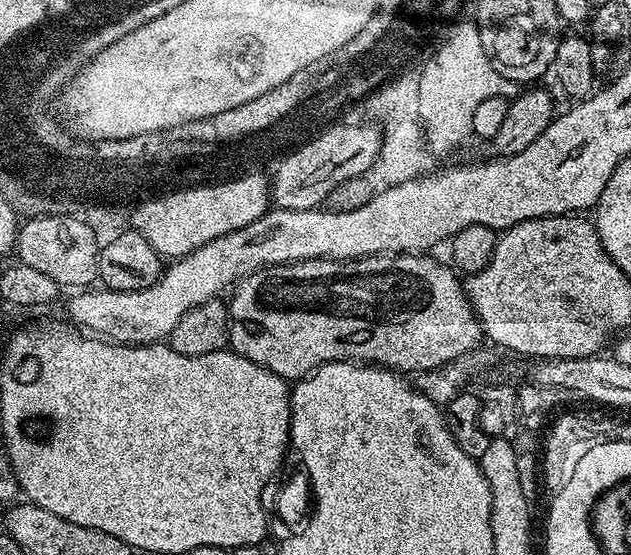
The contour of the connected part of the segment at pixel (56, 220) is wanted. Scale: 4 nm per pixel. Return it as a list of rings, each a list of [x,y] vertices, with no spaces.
[[[40,215],[27,217],[18,229],[17,261],[37,268],[44,276],[52,276],[60,288],[90,288],[99,281],[96,236],[82,218],[72,215]]]

